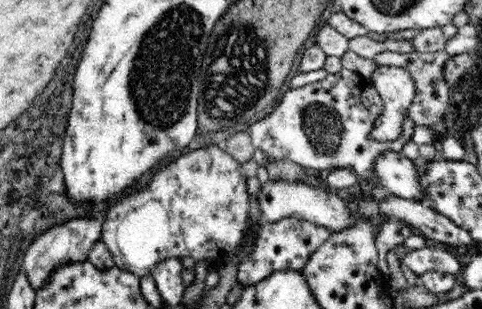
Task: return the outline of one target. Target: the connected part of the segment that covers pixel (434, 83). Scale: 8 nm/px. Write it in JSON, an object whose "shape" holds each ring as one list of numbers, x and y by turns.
{"shape":[[446,50,429,53,411,52,399,53,393,51,382,51,375,55,374,60,378,65,393,67,404,67,411,73,411,78,415,81,417,94,413,97,413,103,407,109,407,115,416,125,425,125,434,130,444,128,444,119,449,107,449,86,444,80,444,67,446,61,451,57]]}

